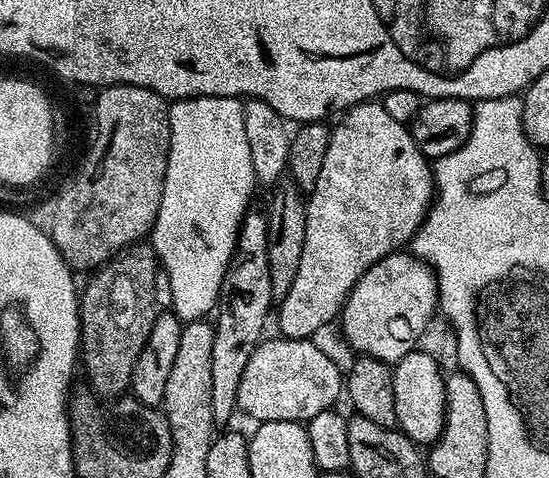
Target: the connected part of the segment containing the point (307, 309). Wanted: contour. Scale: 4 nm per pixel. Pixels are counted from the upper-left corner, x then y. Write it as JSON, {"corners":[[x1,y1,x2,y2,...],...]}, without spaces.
{"corners":[[368,101,350,108,339,124,331,127,329,149,325,149,325,165,321,177,306,200,305,249,301,249,301,266,285,297,278,300,279,327,282,338,311,339,326,323,340,318,347,295,353,285,377,261,406,248,435,198,435,177,432,164,417,149,410,130,393,121,385,113,382,102]]}

